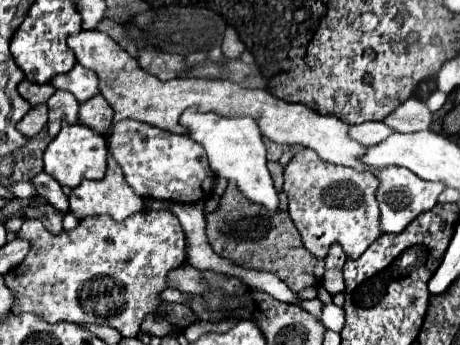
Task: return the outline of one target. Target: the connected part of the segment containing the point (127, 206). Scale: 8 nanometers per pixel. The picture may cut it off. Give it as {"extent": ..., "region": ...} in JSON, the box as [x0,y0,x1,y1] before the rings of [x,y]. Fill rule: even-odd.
{"extent":[70,156,144,222],"region":[[[108,156],[108,170],[102,180],[84,180],[70,194],[70,212],[80,220],[84,216],[108,214],[116,222],[142,208],[144,200],[126,186],[120,166]]]}

